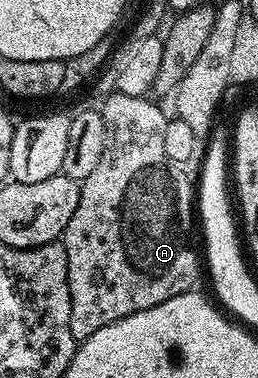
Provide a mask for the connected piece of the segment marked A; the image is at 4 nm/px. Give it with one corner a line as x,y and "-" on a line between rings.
114,91
102,98
101,112
105,119
105,151
101,151
101,163
97,163
93,175
85,179
79,186
79,198
77,199
77,211
73,211
73,219
63,232
61,243
65,247
67,256
67,270
69,271
69,299
71,300
71,314
69,315
69,327
75,336
76,342
84,341
93,331
101,331
109,323
119,321
123,317
133,315
137,311
145,311
149,307
157,307
157,303
165,303
165,299
173,299
173,295
181,295
192,288
191,285
199,277
201,271
201,253
195,250
195,237
191,234
191,228
196,228
197,209
193,204
193,181
183,174
182,168
176,167
165,155
165,127
169,120
168,114
163,114
156,102
150,96
138,97
137,95
125,95

